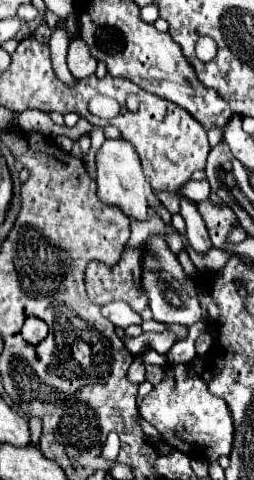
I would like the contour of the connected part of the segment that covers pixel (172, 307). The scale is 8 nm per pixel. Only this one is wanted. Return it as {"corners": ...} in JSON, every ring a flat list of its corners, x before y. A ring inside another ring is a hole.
{"corners":[[150,234,148,238,148,254,144,254,144,278,142,286,150,298,150,310,154,312,154,320,162,324,180,324,190,326,196,320,200,320,202,310,196,296,196,284,190,280,190,276,182,270,178,256,166,246,164,238]]}

